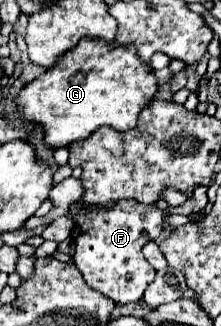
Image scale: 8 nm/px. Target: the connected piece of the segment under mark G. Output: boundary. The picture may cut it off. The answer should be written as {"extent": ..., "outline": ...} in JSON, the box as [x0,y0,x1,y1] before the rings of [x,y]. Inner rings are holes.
{"extent":[17,38,159,148],"outline":[[[85,38],[75,50],[69,50],[63,58],[59,58],[59,66],[55,66],[55,70],[47,70],[43,76],[33,80],[19,92],[17,108],[25,120],[31,120],[45,128],[45,144],[49,148],[61,148],[69,146],[75,140],[89,138],[101,126],[111,126],[119,132],[131,130],[137,122],[139,112],[155,98],[157,90],[159,82],[153,74],[153,68],[137,56],[135,48],[121,46],[117,42],[99,42]]]}

